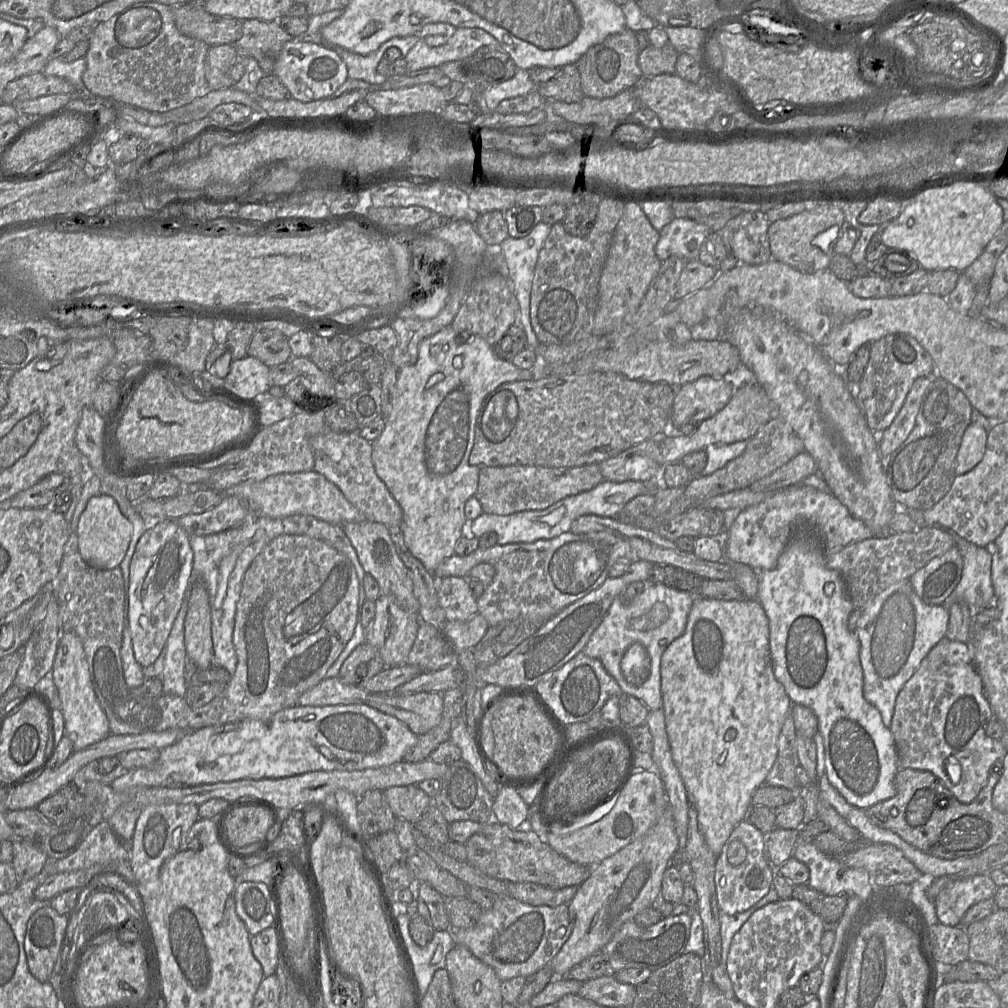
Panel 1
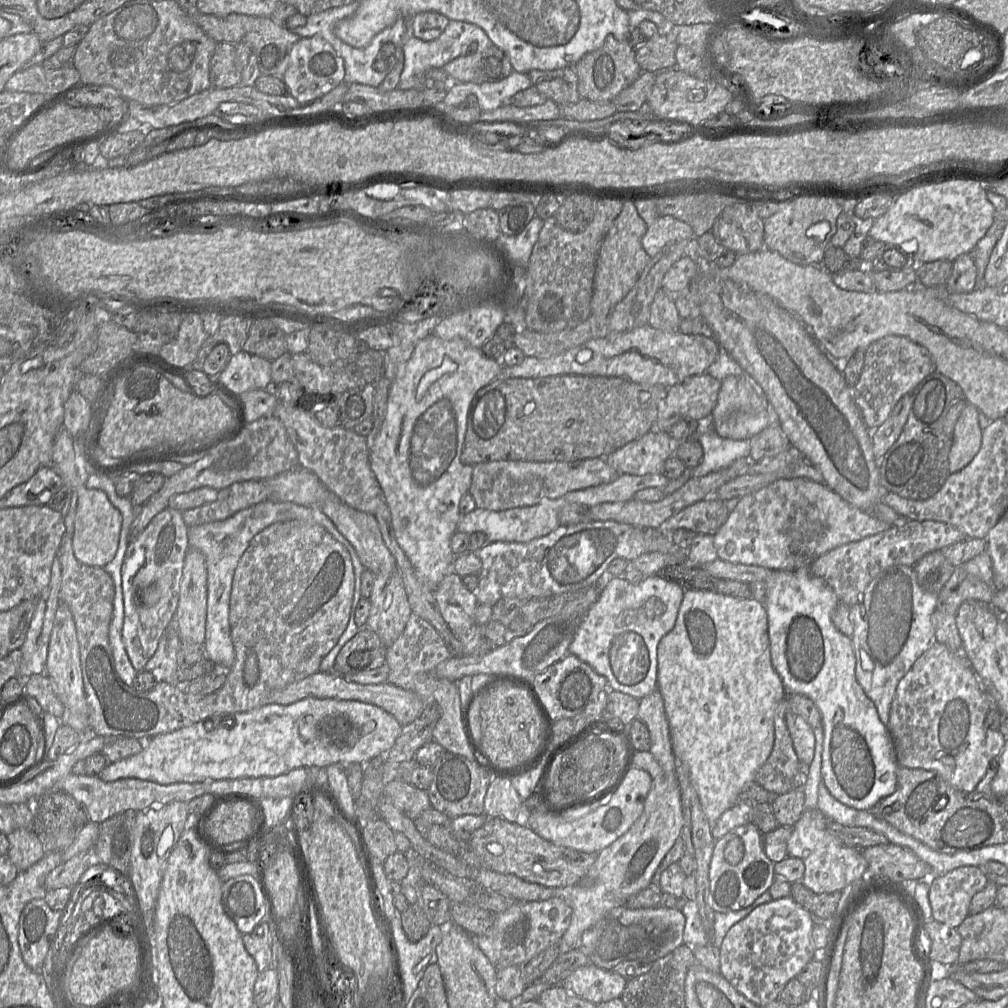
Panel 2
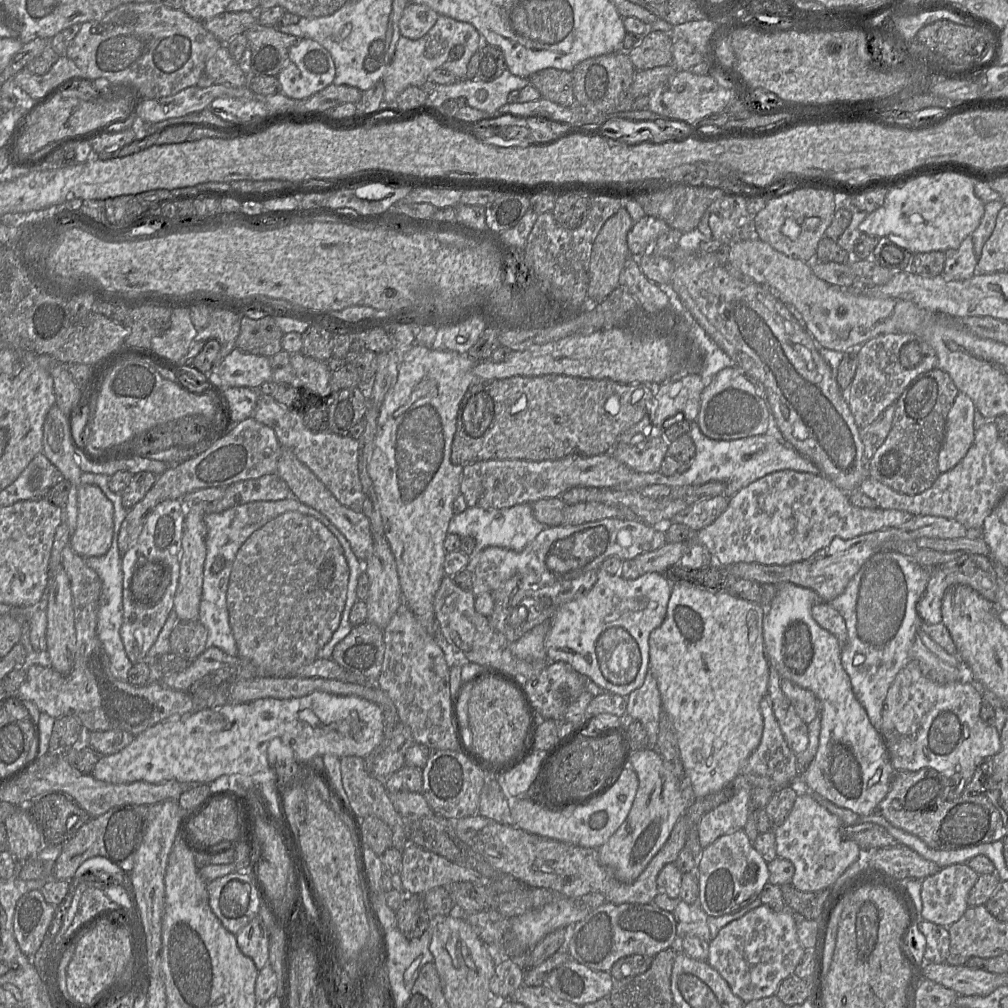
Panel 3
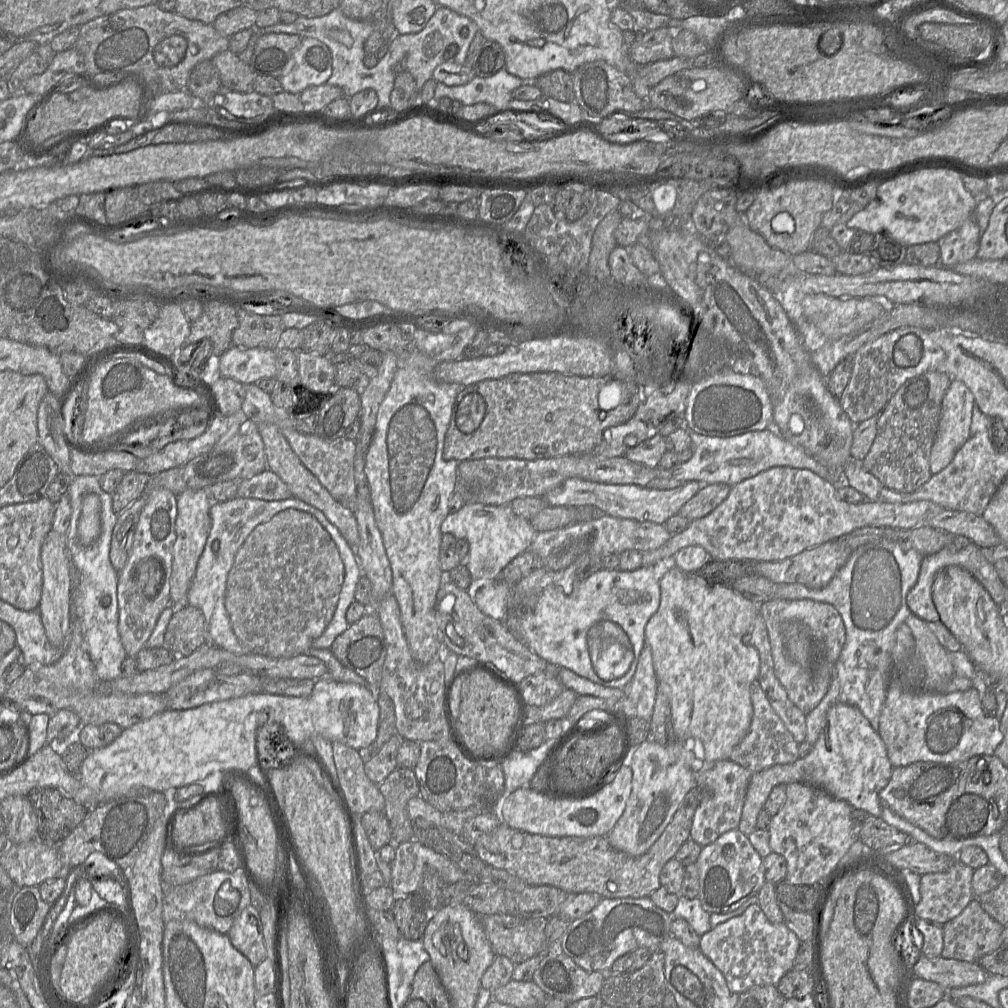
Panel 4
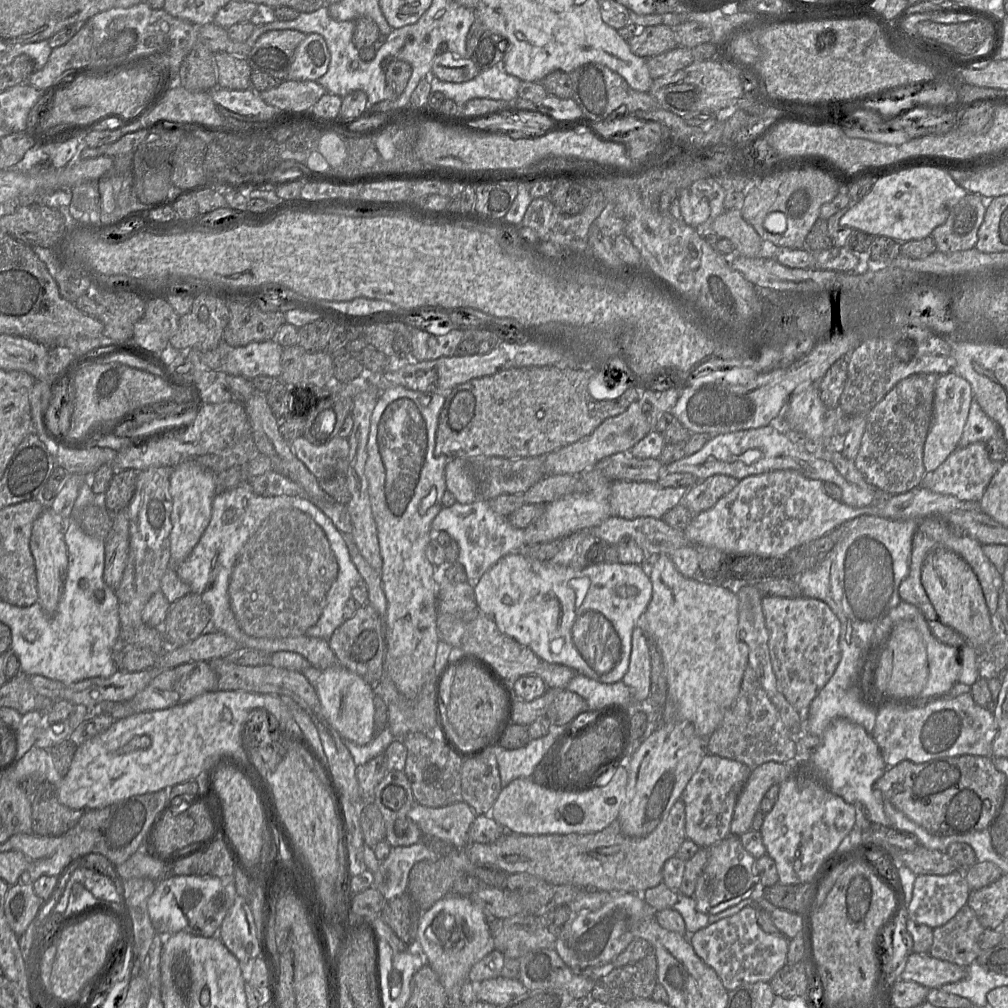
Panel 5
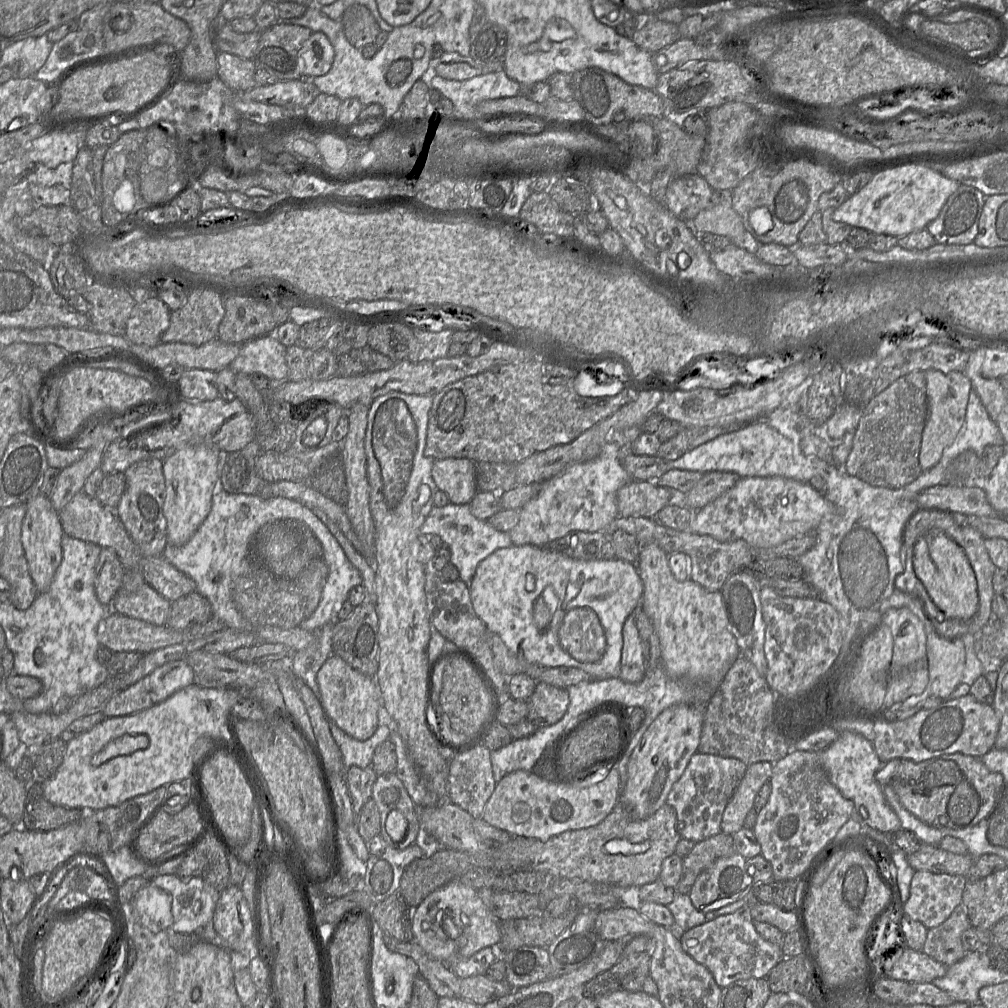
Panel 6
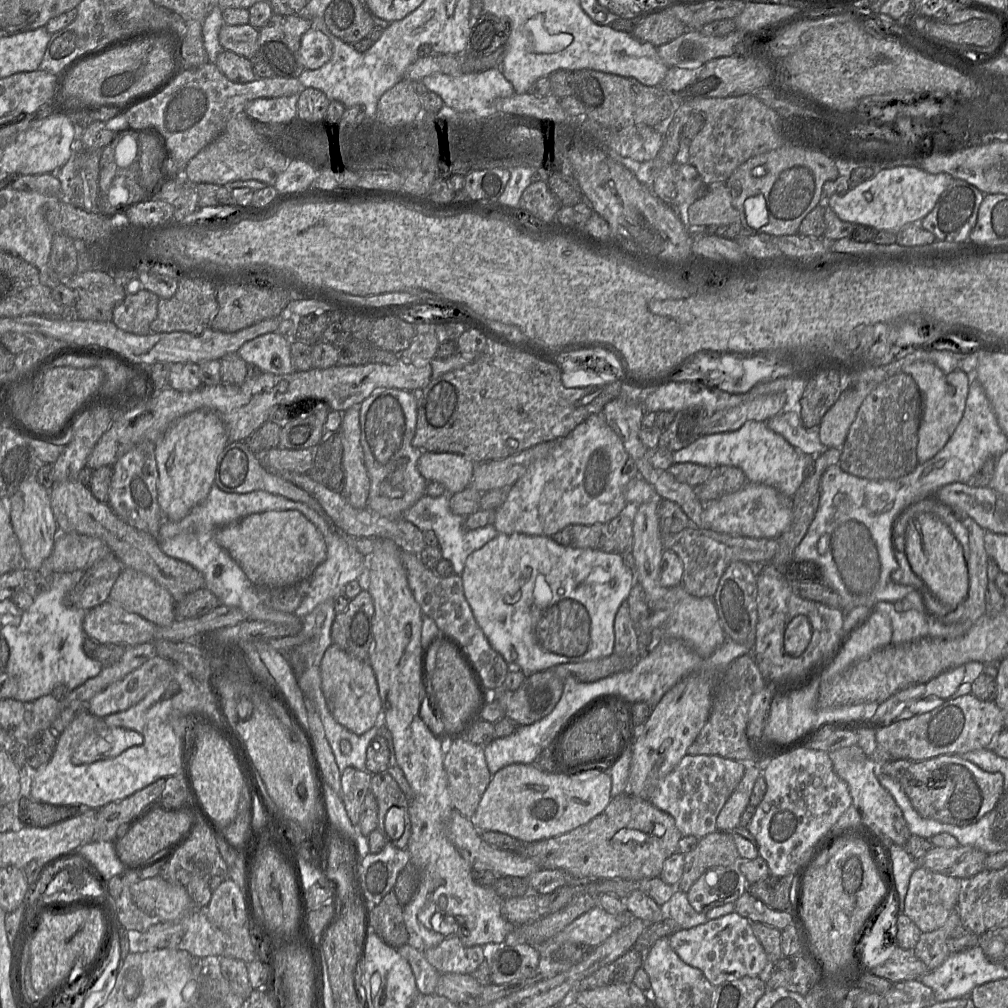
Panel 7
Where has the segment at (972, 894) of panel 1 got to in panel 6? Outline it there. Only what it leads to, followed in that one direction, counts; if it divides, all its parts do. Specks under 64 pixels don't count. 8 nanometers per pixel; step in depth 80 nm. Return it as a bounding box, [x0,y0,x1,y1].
[903,871,966,929]

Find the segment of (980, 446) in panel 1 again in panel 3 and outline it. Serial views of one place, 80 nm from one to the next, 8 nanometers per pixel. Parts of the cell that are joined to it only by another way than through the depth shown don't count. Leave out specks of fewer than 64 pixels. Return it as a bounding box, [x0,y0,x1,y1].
[938,392,975,473]

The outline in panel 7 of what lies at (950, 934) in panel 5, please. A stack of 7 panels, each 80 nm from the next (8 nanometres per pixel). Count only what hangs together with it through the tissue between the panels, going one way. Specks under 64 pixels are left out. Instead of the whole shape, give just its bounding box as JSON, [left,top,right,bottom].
[913,908,962,970]

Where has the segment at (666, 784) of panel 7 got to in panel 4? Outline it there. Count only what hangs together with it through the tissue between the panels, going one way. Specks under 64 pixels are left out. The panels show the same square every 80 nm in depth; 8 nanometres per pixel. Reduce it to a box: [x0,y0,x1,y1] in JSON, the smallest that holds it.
[690,759,752,847]

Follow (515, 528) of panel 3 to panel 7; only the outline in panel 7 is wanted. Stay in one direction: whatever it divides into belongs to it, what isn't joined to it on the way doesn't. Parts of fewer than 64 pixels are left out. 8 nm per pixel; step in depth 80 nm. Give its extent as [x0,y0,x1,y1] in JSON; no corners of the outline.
[402,494,499,577]

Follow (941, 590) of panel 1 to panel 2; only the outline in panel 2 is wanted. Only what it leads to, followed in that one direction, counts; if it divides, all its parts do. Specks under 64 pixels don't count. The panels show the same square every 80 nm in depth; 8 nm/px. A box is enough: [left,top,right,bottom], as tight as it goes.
[914,551,955,595]

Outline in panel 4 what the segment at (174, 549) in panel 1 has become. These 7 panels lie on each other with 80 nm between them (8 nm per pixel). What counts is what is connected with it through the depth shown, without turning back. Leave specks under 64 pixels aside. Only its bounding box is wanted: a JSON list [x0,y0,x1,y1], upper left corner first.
[117,489,177,657]

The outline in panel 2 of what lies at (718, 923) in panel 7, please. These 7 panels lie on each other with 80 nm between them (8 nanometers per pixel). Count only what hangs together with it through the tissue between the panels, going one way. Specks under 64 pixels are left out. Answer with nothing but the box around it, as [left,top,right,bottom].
[720,896,818,1007]

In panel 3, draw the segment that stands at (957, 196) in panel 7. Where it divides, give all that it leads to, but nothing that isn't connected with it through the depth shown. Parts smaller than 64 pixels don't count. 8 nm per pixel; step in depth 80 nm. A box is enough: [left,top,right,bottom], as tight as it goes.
[942,235,977,281]

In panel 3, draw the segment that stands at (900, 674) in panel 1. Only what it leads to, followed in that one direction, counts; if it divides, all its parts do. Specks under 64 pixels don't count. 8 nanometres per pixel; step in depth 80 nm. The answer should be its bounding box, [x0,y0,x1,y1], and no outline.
[819,550,930,732]

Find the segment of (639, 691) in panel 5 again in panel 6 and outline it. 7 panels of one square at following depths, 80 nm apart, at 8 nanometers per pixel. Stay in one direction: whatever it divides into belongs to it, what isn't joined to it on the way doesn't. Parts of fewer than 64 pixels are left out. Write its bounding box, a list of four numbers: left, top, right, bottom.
[619,613,646,683]

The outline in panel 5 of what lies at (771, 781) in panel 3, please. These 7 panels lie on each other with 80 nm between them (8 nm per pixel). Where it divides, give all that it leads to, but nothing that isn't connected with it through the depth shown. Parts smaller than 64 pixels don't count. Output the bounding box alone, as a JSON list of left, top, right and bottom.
[706,666,797,770]

